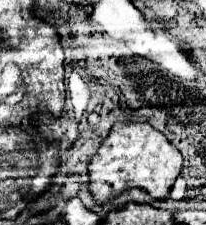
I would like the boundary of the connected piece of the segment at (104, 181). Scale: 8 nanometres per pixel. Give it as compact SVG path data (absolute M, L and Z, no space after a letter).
M115 123L89 163L89 191L97 203L107 203L131 187L149 191L153 199L165 199L181 167L183 157L179 149L169 143L161 131L153 129L149 123Z

